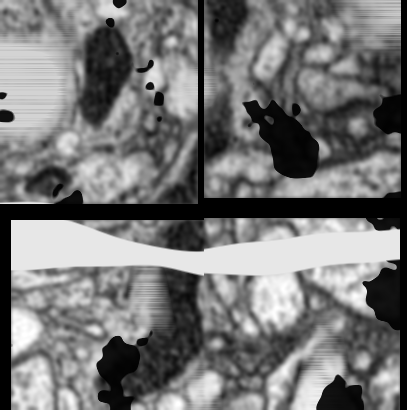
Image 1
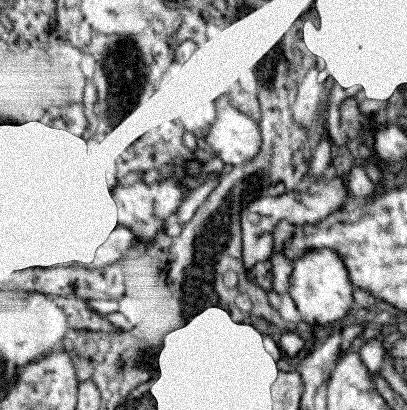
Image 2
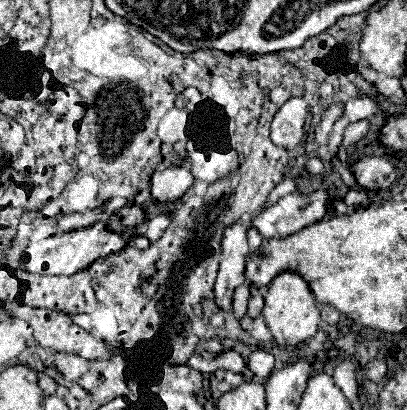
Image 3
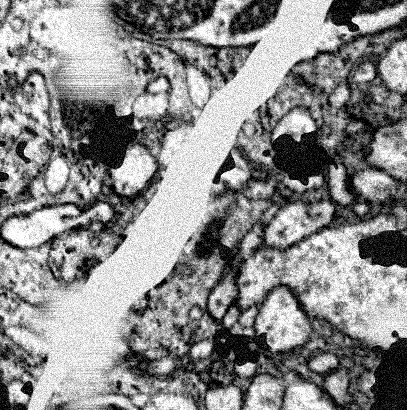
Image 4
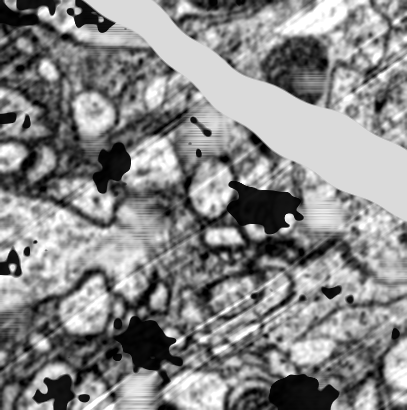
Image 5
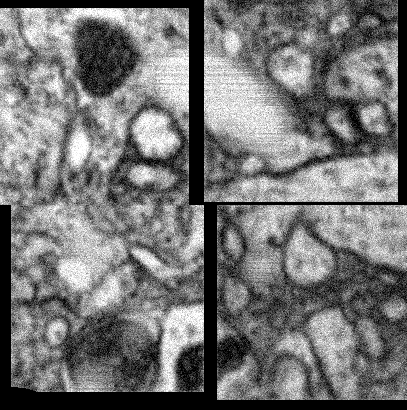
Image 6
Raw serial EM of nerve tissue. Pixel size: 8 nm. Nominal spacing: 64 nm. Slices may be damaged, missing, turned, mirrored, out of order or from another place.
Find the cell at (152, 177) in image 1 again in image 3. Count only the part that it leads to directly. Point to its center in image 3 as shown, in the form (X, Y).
(133, 215)

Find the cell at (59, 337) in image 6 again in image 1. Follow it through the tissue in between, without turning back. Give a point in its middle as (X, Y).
(68, 401)

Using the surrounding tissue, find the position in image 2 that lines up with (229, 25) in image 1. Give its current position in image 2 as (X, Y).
(271, 67)

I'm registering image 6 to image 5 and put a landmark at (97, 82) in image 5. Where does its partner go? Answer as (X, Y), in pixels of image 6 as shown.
(289, 33)

